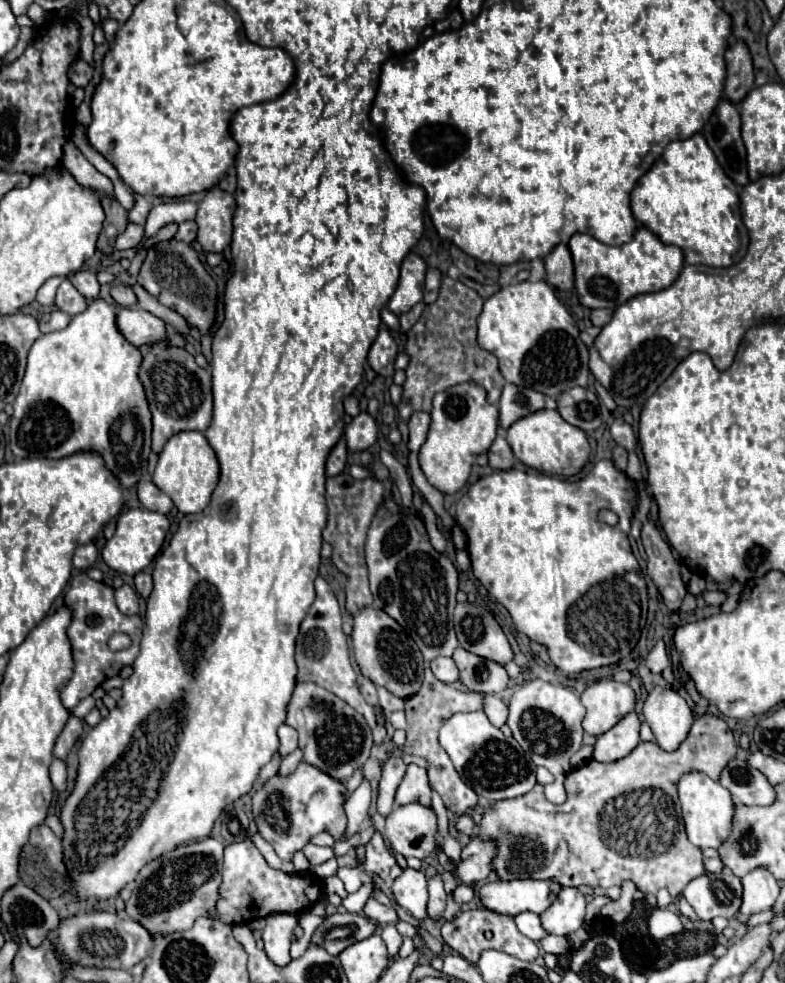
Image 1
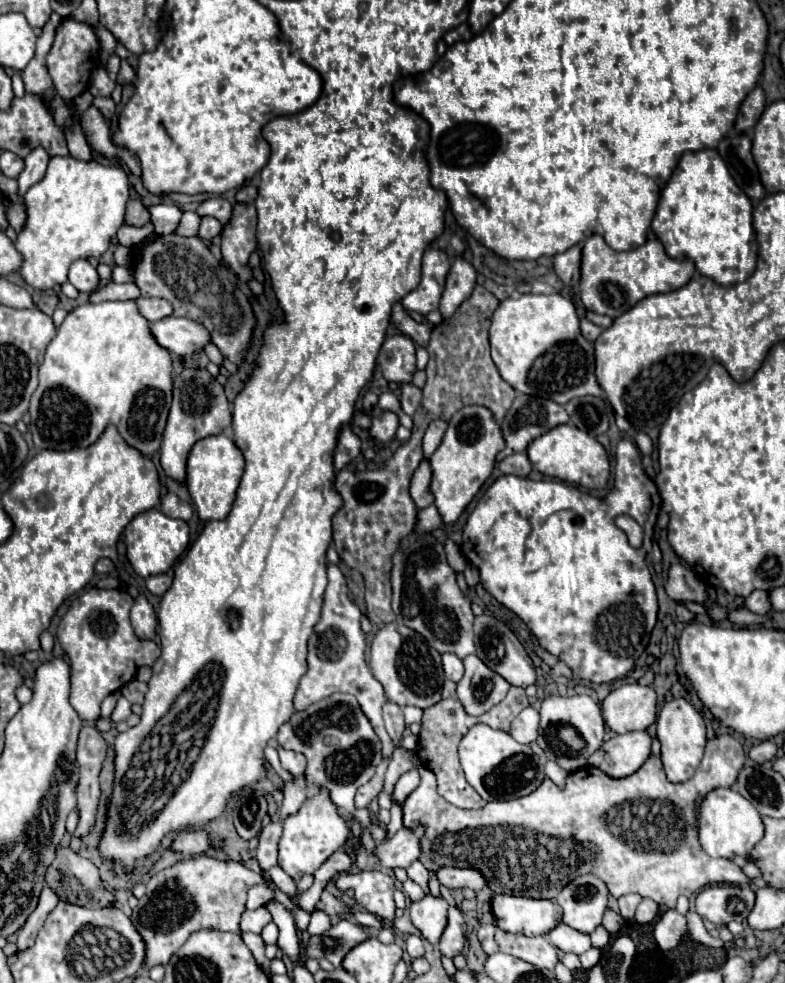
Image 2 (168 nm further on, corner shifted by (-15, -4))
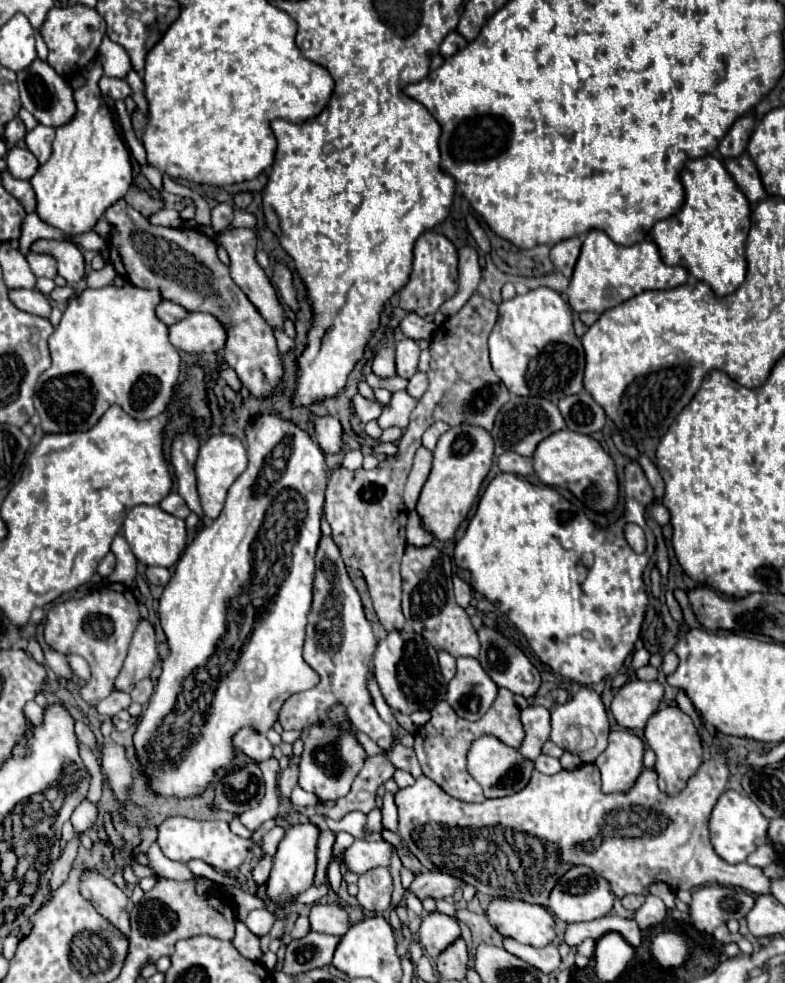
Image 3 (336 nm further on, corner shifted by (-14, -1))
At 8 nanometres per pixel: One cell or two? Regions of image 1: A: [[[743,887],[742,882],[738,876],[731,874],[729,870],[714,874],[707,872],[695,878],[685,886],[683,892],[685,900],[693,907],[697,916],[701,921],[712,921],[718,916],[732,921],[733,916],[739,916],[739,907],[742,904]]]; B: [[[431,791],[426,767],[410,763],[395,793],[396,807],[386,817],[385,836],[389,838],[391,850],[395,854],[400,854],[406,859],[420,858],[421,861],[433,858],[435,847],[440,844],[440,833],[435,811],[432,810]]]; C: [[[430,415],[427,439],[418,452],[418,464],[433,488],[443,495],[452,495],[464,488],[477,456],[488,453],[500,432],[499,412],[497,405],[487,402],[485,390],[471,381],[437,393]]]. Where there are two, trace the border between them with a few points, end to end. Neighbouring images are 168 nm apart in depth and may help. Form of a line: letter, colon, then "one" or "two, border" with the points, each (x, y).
A: one
B: two, border (396, 805), (416, 802), (431, 808)
C: one

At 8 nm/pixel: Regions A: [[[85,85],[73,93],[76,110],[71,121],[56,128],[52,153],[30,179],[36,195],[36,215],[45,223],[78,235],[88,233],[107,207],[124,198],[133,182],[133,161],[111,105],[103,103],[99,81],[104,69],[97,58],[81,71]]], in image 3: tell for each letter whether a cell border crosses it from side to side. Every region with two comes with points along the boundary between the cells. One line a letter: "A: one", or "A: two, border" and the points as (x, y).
A: one

